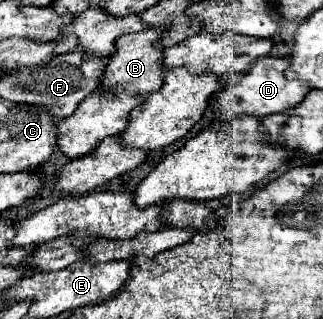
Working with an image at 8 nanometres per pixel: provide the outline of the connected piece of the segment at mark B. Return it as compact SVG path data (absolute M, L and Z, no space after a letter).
M147 28L135 34L125 34L117 40L117 52L111 56L109 66L103 76L103 86L115 92L129 92L129 94L149 94L161 88L163 74L165 74L165 64L163 64L163 48L155 46L157 40L161 40L165 28Z

